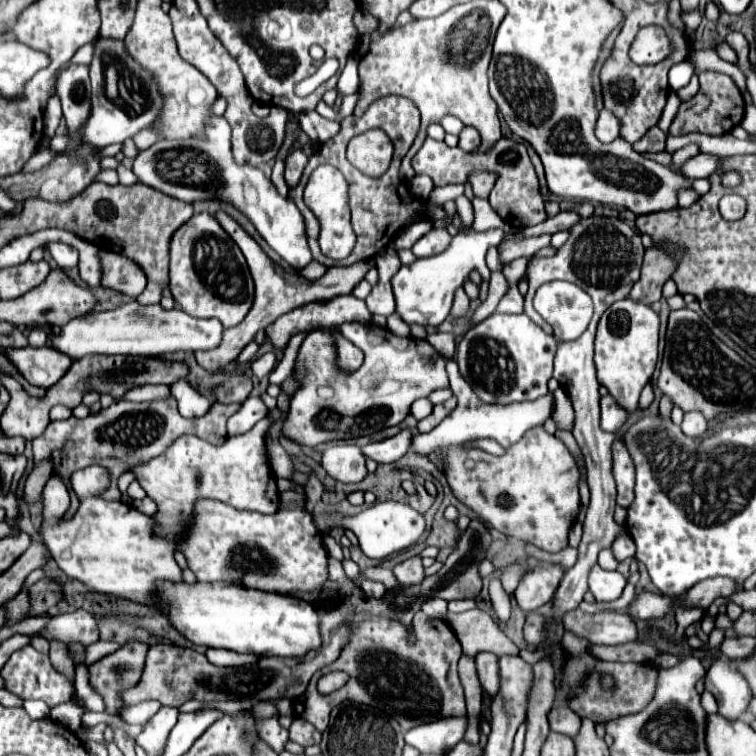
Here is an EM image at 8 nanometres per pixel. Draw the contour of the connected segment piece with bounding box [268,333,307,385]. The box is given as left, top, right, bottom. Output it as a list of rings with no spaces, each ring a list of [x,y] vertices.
[[[298,333],[291,338],[284,351],[283,358],[274,368],[274,372],[271,372],[268,376],[270,384],[281,385],[282,382],[293,372],[298,350],[306,336],[307,333]]]

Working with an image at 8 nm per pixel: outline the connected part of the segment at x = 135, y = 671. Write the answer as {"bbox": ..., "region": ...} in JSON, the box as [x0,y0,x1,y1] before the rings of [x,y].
{"bbox":[90,641,148,715],"region":[[[128,641],[122,649],[118,649],[112,655],[106,655],[104,659],[92,663],[90,669],[90,683],[96,687],[100,695],[104,695],[104,701],[108,703],[108,713],[118,715],[122,709],[120,699],[116,695],[120,693],[120,687],[132,687],[136,679],[140,679],[140,671],[144,669],[148,645],[142,641]]]}

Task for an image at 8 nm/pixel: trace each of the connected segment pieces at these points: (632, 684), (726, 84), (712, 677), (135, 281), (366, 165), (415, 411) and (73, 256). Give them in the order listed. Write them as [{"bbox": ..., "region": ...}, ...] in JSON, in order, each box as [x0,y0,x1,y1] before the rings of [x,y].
[{"bbox":[568,661,658,723],"region":[[[608,661],[600,663],[600,669],[596,669],[596,673],[610,675],[616,685],[606,691],[600,687],[600,681],[594,677],[588,681],[588,691],[584,691],[584,695],[580,695],[580,699],[572,699],[572,703],[568,703],[568,705],[580,717],[592,717],[596,723],[642,711],[654,695],[656,671],[658,669],[654,663],[608,663]]]},{"bbox":[668,71,744,135],"region":[[[700,71],[698,79],[700,79],[698,95],[680,105],[672,125],[668,129],[670,135],[684,135],[684,133],[692,133],[692,131],[700,131],[700,133],[708,133],[708,135],[724,135],[724,133],[732,131],[732,127],[740,125],[740,121],[744,117],[744,99],[742,99],[738,87],[734,85],[734,81],[728,75],[722,75],[718,71]]]},{"bbox":[706,657,752,719],"region":[[[718,657],[708,669],[706,689],[714,693],[720,715],[726,719],[740,719],[752,701],[752,689],[746,677],[726,657]]]},{"bbox":[98,251,146,297],"region":[[[100,251],[98,253],[102,263],[102,285],[116,289],[120,293],[128,293],[132,297],[138,297],[146,287],[146,275],[142,269],[126,259],[124,255],[112,253],[112,251]]]},{"bbox":[348,129,394,177],"region":[[[381,129],[356,135],[348,143],[348,159],[354,167],[370,177],[382,175],[393,158],[394,145]]]},{"bbox":[410,399,432,419],"region":[[[418,399],[411,405],[410,414],[416,419],[424,419],[430,413],[432,413],[432,403],[428,399]]]},{"bbox":[46,241,78,269],"region":[[[48,241],[46,249],[50,251],[50,255],[58,263],[58,267],[72,269],[78,265],[78,249],[70,247],[66,243],[60,243],[60,241]]]}]

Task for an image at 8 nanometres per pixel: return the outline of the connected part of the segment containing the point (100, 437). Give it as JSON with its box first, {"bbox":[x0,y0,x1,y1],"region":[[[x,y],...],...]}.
{"bbox":[32,397,240,499],"region":[[[170,397],[166,401],[150,401],[150,403],[132,403],[132,401],[116,401],[108,409],[102,409],[98,415],[88,415],[86,419],[66,419],[50,423],[50,427],[44,431],[40,439],[32,441],[32,453],[34,453],[34,465],[38,465],[44,459],[52,461],[52,473],[62,477],[66,487],[70,487],[68,477],[76,469],[84,469],[88,465],[102,465],[110,471],[110,487],[102,493],[106,499],[120,499],[120,489],[116,485],[118,477],[126,473],[130,467],[136,467],[140,463],[146,463],[154,459],[156,455],[164,453],[164,447],[178,439],[180,435],[198,435],[200,439],[206,439],[208,443],[222,443],[228,435],[224,423],[230,415],[234,415],[240,409],[240,405],[222,405],[214,403],[212,409],[204,417],[184,419],[178,413],[176,399]]]}

